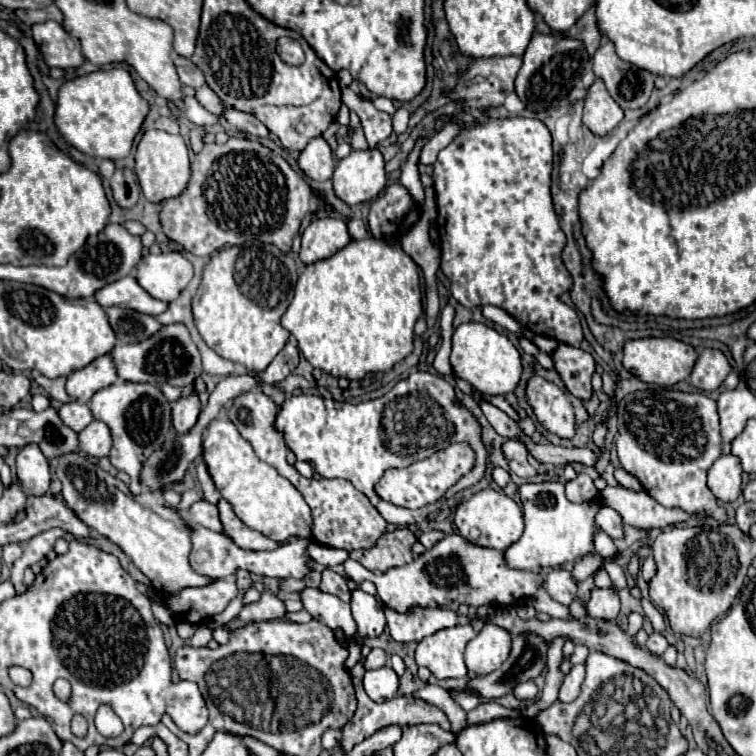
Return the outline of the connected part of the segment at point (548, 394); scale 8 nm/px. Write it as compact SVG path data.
M532 377L528 383L528 403L534 407L538 421L552 433L560 437L574 435L574 411L566 395L542 377Z

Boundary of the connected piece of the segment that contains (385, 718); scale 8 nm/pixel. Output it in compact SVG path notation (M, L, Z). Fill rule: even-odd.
M362 657L362 659L356 663L356 667L350 671L352 679L354 679L356 697L358 697L358 709L356 709L354 717L352 717L352 719L344 725L344 729L342 729L340 745L342 745L344 753L350 753L350 749L352 749L356 743L362 743L362 741L368 739L370 735L374 735L378 729L388 727L388 725L394 725L394 723L398 723L398 725L410 725L410 721L414 721L414 725L416 725L416 723L438 723L438 725L442 725L444 729L450 729L450 723L448 723L446 715L444 715L438 707L434 707L434 705L430 705L430 703L426 703L426 701L422 701L422 699L414 699L414 697L394 697L394 699L384 701L384 703L374 703L374 701L366 695L366 691L364 691L364 687L362 687L362 679L364 679L364 673L366 673L364 661L366 661L366 657Z

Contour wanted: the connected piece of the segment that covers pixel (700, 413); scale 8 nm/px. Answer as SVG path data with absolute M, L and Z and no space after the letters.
M654 389L654 391L634 391L630 395L626 395L620 403L618 403L618 431L620 431L620 437L616 441L616 449L618 449L618 459L622 463L622 467L634 475L642 485L644 489L664 507L680 507L684 509L688 515L696 515L696 513L702 513L706 517L712 517L719 523L727 523L728 516L723 507L716 503L716 497L714 493L708 489L706 485L706 471L710 469L710 465L720 457L720 445L722 445L722 437L720 437L720 423L718 423L718 409L716 409L716 401L702 395L702 393L682 393L682 391L672 391L672 389Z

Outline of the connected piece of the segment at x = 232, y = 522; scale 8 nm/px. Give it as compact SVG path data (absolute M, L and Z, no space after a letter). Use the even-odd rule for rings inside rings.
M226 499L218 501L218 511L220 511L220 521L224 525L224 533L242 549L252 549L252 551L272 551L280 547L276 541L264 537L262 533L248 529L232 511L232 505Z

